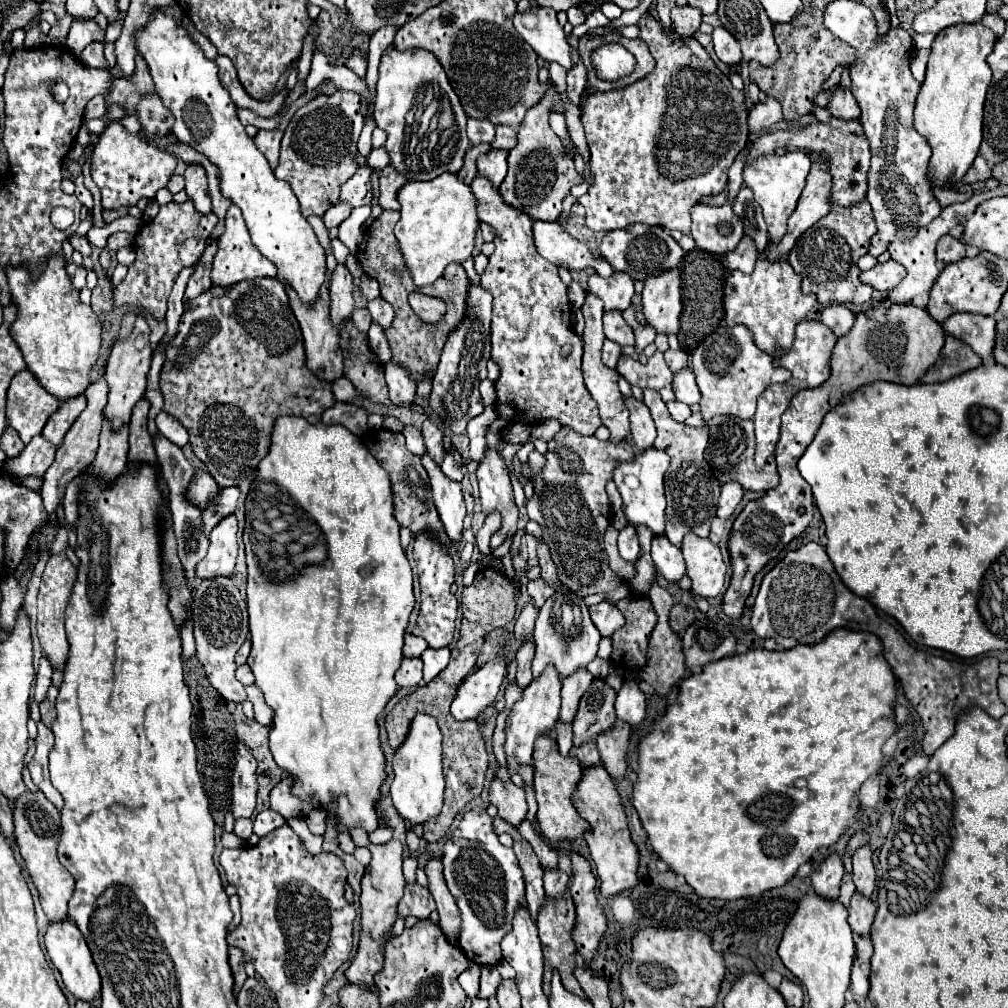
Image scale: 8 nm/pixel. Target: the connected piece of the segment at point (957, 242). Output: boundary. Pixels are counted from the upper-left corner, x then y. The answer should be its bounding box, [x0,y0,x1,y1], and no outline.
[936,234,966,264]

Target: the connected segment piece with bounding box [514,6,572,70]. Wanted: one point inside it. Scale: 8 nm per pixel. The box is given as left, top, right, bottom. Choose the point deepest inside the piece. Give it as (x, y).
(539, 27)

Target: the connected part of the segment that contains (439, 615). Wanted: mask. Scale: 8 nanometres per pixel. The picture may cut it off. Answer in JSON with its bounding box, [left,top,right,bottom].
[414,534,456,648]

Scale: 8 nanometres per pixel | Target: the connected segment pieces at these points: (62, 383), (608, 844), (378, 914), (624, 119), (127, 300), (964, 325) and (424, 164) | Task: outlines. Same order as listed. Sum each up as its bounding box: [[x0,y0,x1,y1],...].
[[6,254,102,402],[574,764,640,898],[346,828,406,988],[578,14,746,232],[112,200,218,320],[942,314,996,362],[374,46,470,180]]

